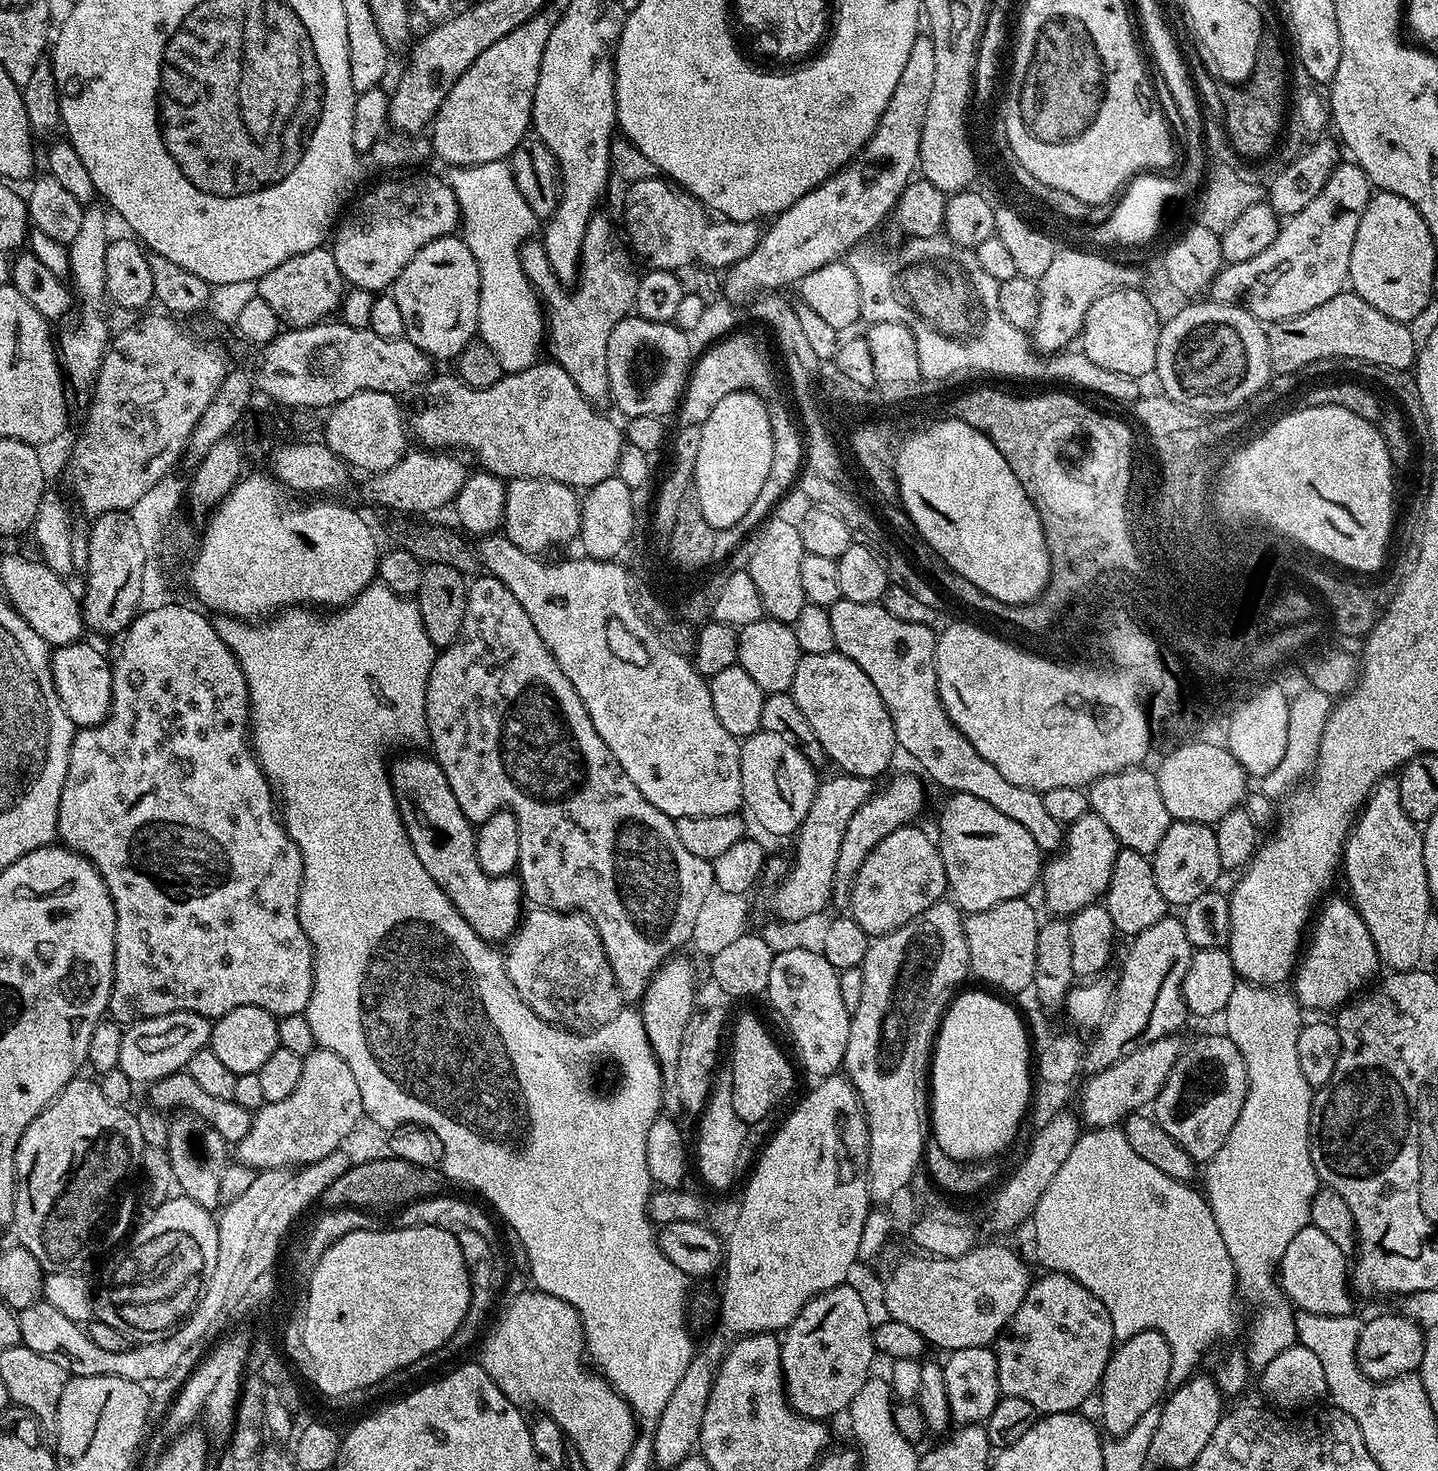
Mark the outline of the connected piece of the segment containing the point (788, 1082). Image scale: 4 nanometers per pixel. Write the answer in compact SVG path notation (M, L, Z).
M740 1016L736 1025L731 1025L730 1040L732 1036L732 1101L734 1102L734 1114L742 1118L746 1126L767 1121L768 1115L787 1098L792 1092L792 1064L784 1057L782 1049L776 1045L774 1037L768 1033L768 1028L756 1016Z

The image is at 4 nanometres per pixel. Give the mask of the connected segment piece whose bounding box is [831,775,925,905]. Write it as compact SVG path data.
M919 775L896 776L884 789L873 791L872 797L862 805L850 818L850 826L846 826L846 834L842 834L842 850L838 850L838 862L834 866L834 882L832 883L831 903L849 903L852 894L852 883L870 850L882 842L894 830L911 825L912 820L924 808L924 784L925 781Z

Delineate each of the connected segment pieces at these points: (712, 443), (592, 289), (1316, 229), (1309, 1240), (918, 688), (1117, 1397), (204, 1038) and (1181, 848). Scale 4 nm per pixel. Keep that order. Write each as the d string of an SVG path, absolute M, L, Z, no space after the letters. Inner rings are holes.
M741 390L729 393L726 398L722 398L718 402L717 406L714 408L713 413L710 414L708 418L699 425L700 429L700 441L698 442L698 458L696 459L696 465L692 471L692 484L694 485L694 496L696 492L696 504L700 507L700 512L698 512L699 519L705 520L709 527L713 530L719 530L719 528L727 528L727 530L732 530L737 527L740 523L740 519L744 514L747 513L750 506L754 503L754 498L757 497L761 487L766 481L766 474L769 473L770 460L773 457L773 447L774 440L771 437L771 422L768 417L769 405L765 403L756 392L751 390Z
M601 214L592 217L592 221L589 222L586 228L580 275L578 283L575 285L575 288L577 287L576 292L567 292L569 289L562 286L559 278L555 276L555 272L546 256L544 245L539 239L529 239L528 243L520 250L520 261L524 273L546 305L547 351L548 348L552 351L551 359L560 364L562 370L566 370L570 374L570 378L574 378L578 390L582 390L582 394L587 400L592 401L597 406L603 405L603 400L607 401L610 396L608 390L610 378L606 370L606 346L610 342L610 330L614 330L614 326L618 321L623 320L625 316L633 311L636 302L638 271L636 272L635 266L632 265L632 260L634 261L633 253L626 247L625 241L621 240L616 237L616 228L612 225L610 217L601 216Z
M1337 163L1328 173L1326 182L1318 190L1318 194L1314 194L1312 201L1302 211L1287 217L1279 225L1276 237L1264 250L1254 254L1252 258L1246 258L1246 262L1225 263L1220 268L1214 281L1215 299L1222 304L1238 304L1261 322L1275 322L1306 314L1306 310L1314 310L1314 306L1320 306L1322 302L1328 302L1330 298L1345 291L1350 250L1360 216L1370 199L1370 185L1367 174L1357 164L1344 163Z
M1311 1224L1294 1234L1280 1259L1278 1282L1281 1291L1299 1311L1330 1316L1346 1316L1353 1311L1350 1264L1344 1252L1343 1245Z
M841 598L828 608L828 617L830 626L834 629L836 651L850 658L858 666L862 666L866 678L874 682L874 690L882 694L882 702L887 706L892 719L899 751L909 752L924 767L923 775L929 781L932 779L934 783L949 788L947 790L949 793L974 794L974 798L982 798L982 802L990 802L994 810L999 810L1002 814L1006 814L1006 818L1014 818L1014 822L1019 822L1029 832L1030 838L1034 838L1041 853L1055 853L1065 839L1066 828L1048 813L1045 804L1042 803L1041 793L1031 792L1022 786L1014 786L1014 782L1006 782L1006 778L998 774L998 766L986 762L982 754L978 754L978 750L974 750L974 746L970 746L965 736L952 725L952 719L946 714L936 685L937 633L927 624L902 622L902 618L894 618L894 614L887 612L880 602L859 604Z
M1146 1330L1142 1334L1134 1334L1134 1338L1119 1341L1112 1349L1112 1356L1106 1362L1106 1370L1100 1379L1098 1389L1098 1401L1100 1400L1100 1420L1104 1423L1103 1431L1109 1437L1115 1438L1134 1430L1134 1422L1146 1414L1146 1410L1157 1407L1165 1399L1166 1389L1169 1387L1168 1379L1170 1378L1170 1346L1161 1332Z
M175 1012L138 1020L124 1031L118 1068L133 1084L143 1086L175 1072L185 1071L190 1058L194 1058L198 1050L211 1045L212 1026L213 1021L209 1017L193 1012Z
M1173 820L1166 834L1162 834L1162 842L1158 842L1150 854L1150 859L1154 882L1158 882L1158 890L1162 890L1162 898L1170 906L1189 904L1201 894L1213 891L1222 875L1216 829L1210 824Z

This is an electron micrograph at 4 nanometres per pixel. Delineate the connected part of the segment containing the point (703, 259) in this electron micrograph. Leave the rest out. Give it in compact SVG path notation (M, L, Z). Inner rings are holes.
M667 179L634 180L627 185L627 188L628 197L624 200L624 228L628 231L627 239L630 241L631 251L639 259L641 256L648 263L649 269L676 272L678 268L687 264L698 264L709 270L716 270L716 268L727 270L742 258L746 258L761 238L761 229L759 227L756 229L757 225L747 220L727 218L708 220L709 213L704 205L692 193L685 192L683 188Z

